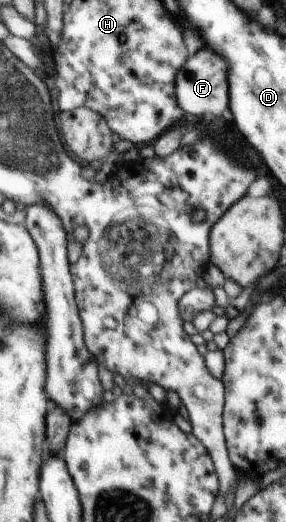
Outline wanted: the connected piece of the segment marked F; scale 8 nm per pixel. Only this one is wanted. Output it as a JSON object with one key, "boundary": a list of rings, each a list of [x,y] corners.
{"boundary":[[[201,49],[201,53],[195,53],[185,61],[184,66],[176,74],[175,97],[177,105],[185,113],[201,119],[203,117],[219,117],[227,111],[227,81],[225,81],[225,61],[217,57],[211,49]]]}

